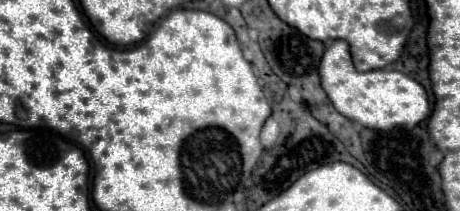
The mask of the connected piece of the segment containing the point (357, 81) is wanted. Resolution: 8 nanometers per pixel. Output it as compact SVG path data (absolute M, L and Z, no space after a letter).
M334 40L322 56L320 80L334 108L372 130L392 130L392 128L414 128L430 114L428 94L422 84L398 70L370 70L358 72L352 64L350 46L344 40Z

